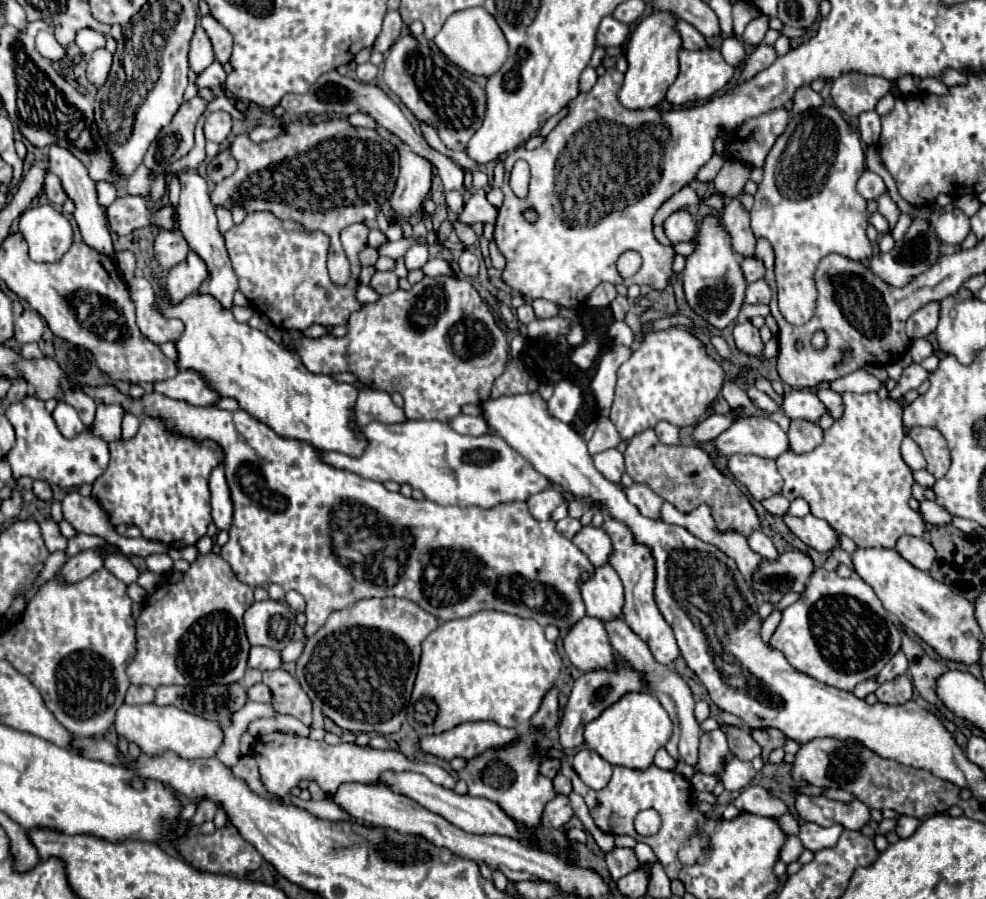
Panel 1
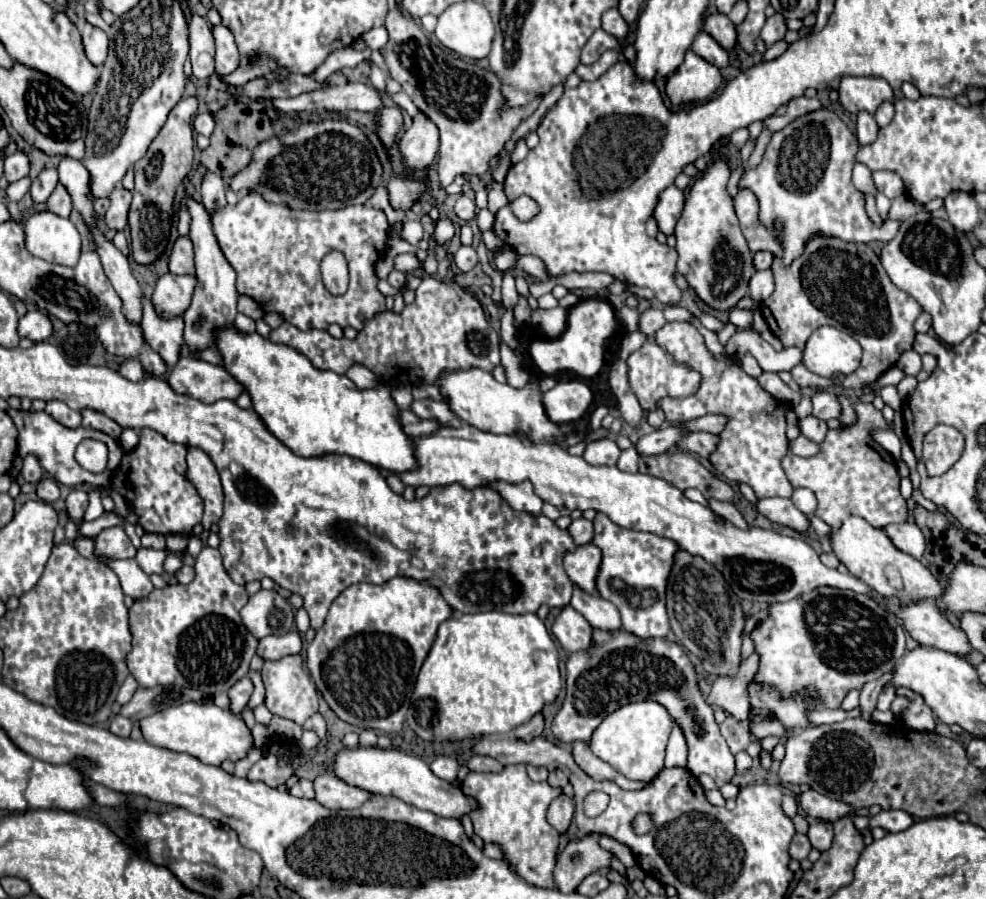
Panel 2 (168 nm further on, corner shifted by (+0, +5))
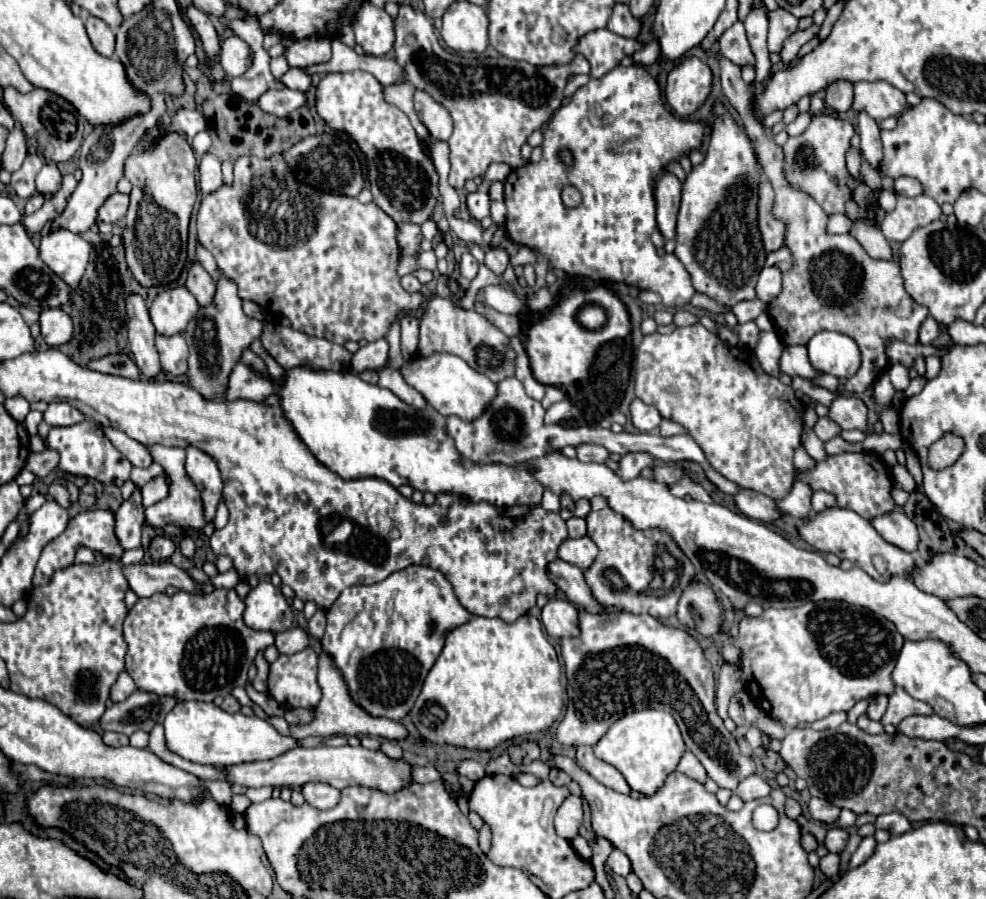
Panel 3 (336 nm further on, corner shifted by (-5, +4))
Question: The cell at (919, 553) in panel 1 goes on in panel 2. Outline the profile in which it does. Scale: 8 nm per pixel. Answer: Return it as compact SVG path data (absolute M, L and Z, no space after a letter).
M907 520L903 524L887 524L887 528L883 528L887 532L887 536L891 538L891 542L911 554L913 558L921 558L923 556L923 550L925 550L925 540L923 540L923 534L919 532L917 524L913 520Z

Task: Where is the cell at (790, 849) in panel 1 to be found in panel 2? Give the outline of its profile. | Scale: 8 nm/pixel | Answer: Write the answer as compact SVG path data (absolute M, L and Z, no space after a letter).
M795 834L793 840L791 840L791 848L789 848L789 854L793 860L805 860L811 852L811 842L805 834Z

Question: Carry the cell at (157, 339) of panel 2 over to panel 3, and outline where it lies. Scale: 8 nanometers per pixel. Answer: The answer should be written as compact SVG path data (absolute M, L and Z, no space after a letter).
M156 333L156 349L164 371L172 375L184 375L188 371L188 345L180 333L170 337Z

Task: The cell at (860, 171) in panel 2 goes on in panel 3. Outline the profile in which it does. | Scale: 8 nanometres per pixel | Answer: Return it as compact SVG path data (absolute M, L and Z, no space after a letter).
M880 189L880 195L878 195L878 205L884 209L884 211L892 211L896 207L896 195L888 189Z

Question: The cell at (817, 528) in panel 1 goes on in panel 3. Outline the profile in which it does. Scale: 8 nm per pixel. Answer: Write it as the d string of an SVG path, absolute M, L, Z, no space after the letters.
M740 489L740 493L734 499L736 499L738 509L750 519L758 519L758 521L764 521L764 523L774 523L784 515L778 509L774 499L770 499L762 493L750 491L750 489Z

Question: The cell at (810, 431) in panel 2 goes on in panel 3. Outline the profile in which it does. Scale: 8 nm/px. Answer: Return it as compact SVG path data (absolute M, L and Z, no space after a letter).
M820 417L814 425L814 433L822 439L822 441L828 441L832 437L836 437L840 433L840 427L830 419L830 417Z

